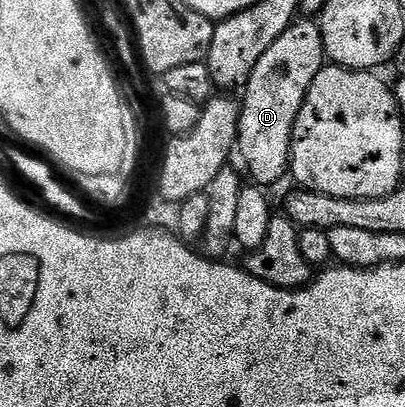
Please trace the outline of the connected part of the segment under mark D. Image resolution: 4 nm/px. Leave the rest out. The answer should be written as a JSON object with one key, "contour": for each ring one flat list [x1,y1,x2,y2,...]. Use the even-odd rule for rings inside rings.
{"contour":[[308,17,290,24,286,33,282,33,282,37,278,37,278,41,274,41,274,45,266,49,266,53,262,53,258,65,254,65,254,73,250,73,248,82,242,88,244,99,242,98,240,103,240,137,238,140,238,155,244,158,244,163,248,166,249,173,252,174,253,184,276,183,283,175,289,174,294,121,302,109,304,98,314,77,318,77,318,73,325,65,326,56,320,24]]}

